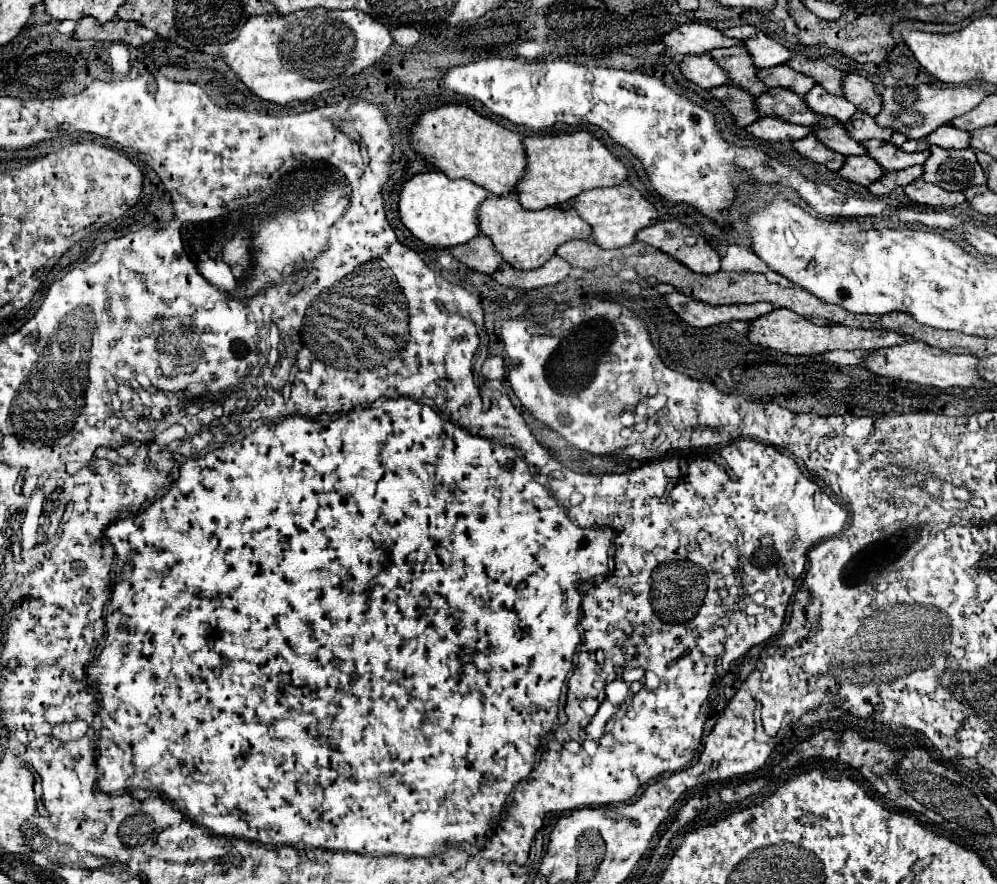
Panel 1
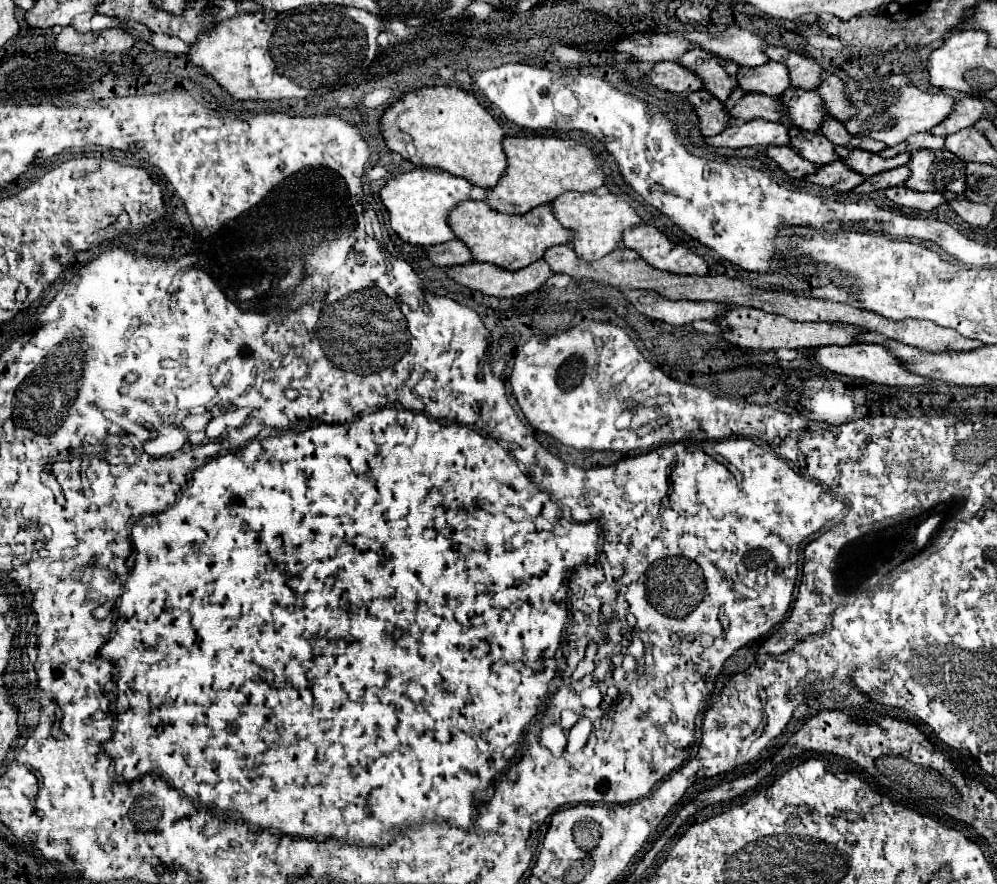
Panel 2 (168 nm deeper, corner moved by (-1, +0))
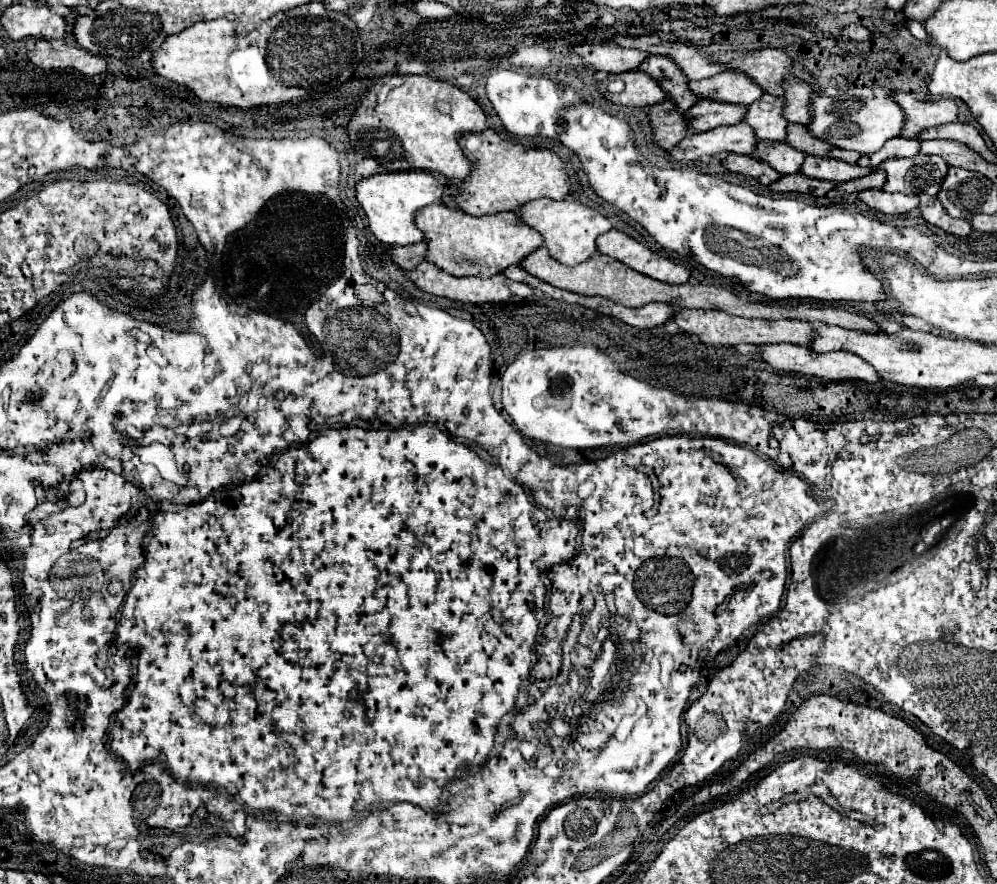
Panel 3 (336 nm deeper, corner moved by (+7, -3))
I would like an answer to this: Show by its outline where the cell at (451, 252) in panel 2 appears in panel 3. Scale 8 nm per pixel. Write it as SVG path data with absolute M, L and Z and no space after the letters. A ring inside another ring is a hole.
M418 242L418 244L410 244L410 246L394 246L390 250L392 260L398 266L402 266L404 270L414 270L422 260L426 260L426 252L428 252L426 242Z

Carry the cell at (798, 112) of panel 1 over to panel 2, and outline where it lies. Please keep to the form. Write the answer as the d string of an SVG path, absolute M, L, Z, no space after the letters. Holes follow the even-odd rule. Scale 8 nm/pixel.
M734 89L730 93L730 99L724 103L726 113L732 119L742 119L742 121L752 121L752 119L766 119L766 121L786 121L786 111L778 103L776 97L768 95L756 95L756 93L746 93L740 89Z

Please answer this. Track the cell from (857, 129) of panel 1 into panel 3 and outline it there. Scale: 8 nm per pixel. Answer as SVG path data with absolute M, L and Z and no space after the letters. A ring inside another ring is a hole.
M788 124L788 138L786 142L806 154L812 156L822 156L822 158L836 158L836 160L846 160L850 164L856 164L862 154L856 154L854 150L842 150L836 146L830 146L828 142L816 138L804 124ZM856 156L856 158L850 158Z

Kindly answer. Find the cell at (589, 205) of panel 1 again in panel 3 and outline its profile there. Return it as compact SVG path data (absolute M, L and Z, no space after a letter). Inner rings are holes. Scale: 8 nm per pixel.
M540 198L518 208L516 214L520 214L526 224L534 226L544 236L544 246L550 250L554 258L558 258L558 262L566 266L576 266L586 258L592 258L598 252L596 238L612 228L612 222L606 216L578 200Z

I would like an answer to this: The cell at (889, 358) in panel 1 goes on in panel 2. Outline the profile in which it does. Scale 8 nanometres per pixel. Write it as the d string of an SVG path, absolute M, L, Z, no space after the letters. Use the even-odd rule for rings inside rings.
M846 345L846 347L818 347L818 349L810 349L810 357L818 361L820 367L824 367L830 373L836 375L846 375L846 377L854 377L854 379L866 379L870 383L878 383L878 385L888 385L888 387L916 387L916 385L924 385L928 383L928 379L914 375L910 371L906 371L898 359L882 345Z

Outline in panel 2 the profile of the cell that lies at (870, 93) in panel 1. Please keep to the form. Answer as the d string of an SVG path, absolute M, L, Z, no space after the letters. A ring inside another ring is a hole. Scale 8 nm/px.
M828 75L828 77L822 79L822 83L818 85L816 93L822 97L822 109L826 111L828 117L834 117L834 119L838 119L838 121L844 121L844 119L854 117L854 107L852 107L852 103L846 99L844 83L842 83L840 77Z

